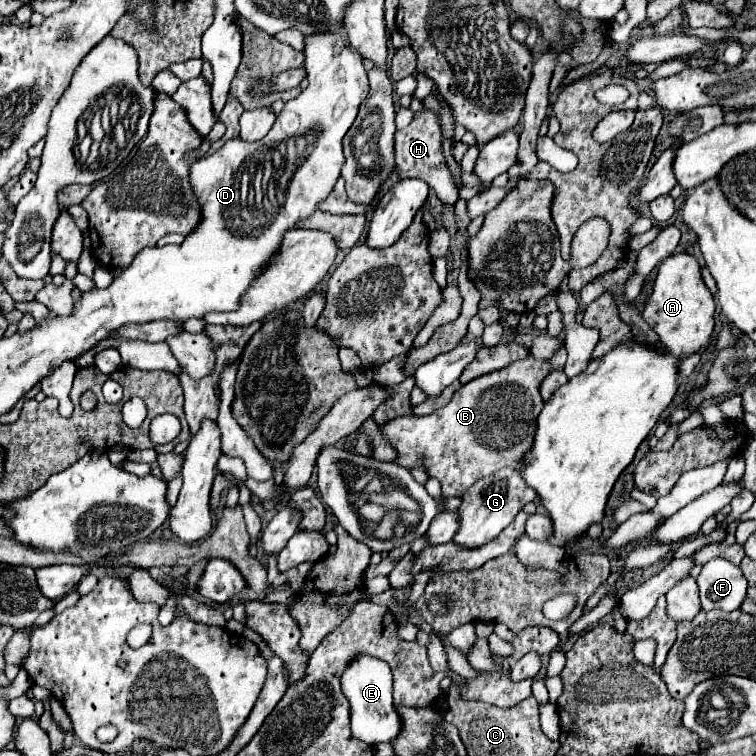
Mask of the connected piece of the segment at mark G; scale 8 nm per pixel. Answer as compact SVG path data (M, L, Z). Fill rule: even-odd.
M501 469L495 475L489 475L481 481L477 481L473 487L469 487L463 493L463 503L459 507L459 517L461 517L461 529L453 537L455 543L463 547L479 547L491 539L495 539L523 509L525 503L535 501L537 491L533 491L529 485L523 483L519 471L509 471Z

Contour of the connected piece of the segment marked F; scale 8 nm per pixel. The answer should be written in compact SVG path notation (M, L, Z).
M721 557L711 559L703 565L697 577L697 585L703 611L735 611L741 607L747 595L747 579L743 571Z

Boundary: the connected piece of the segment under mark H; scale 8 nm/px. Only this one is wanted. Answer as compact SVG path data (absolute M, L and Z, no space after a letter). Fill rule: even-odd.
M423 105L423 111L417 113L405 129L399 129L395 133L395 169L401 179L417 177L417 179L423 179L425 183L429 183L429 187L437 193L437 197L443 203L453 205L457 201L459 189L453 181L453 177L449 175L449 169L447 169L443 153L441 153L441 129L439 129L439 121L437 121L437 115L433 109L427 109Z

